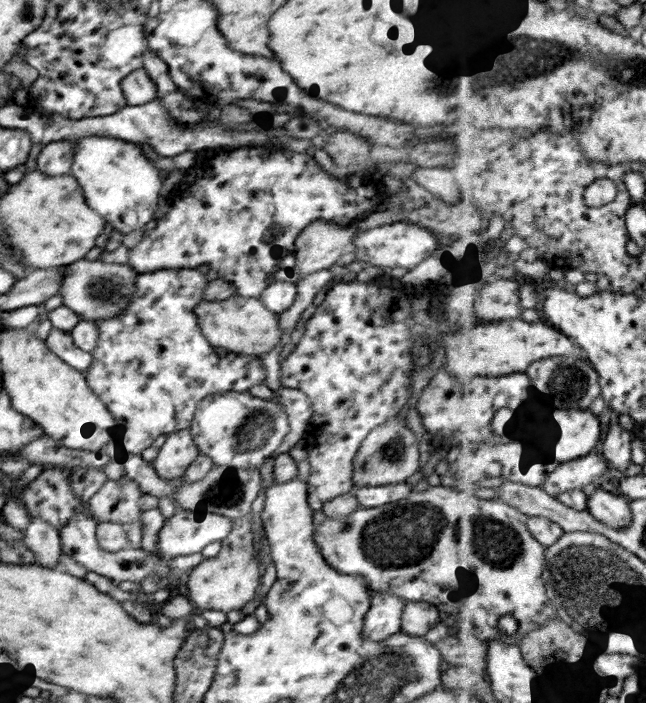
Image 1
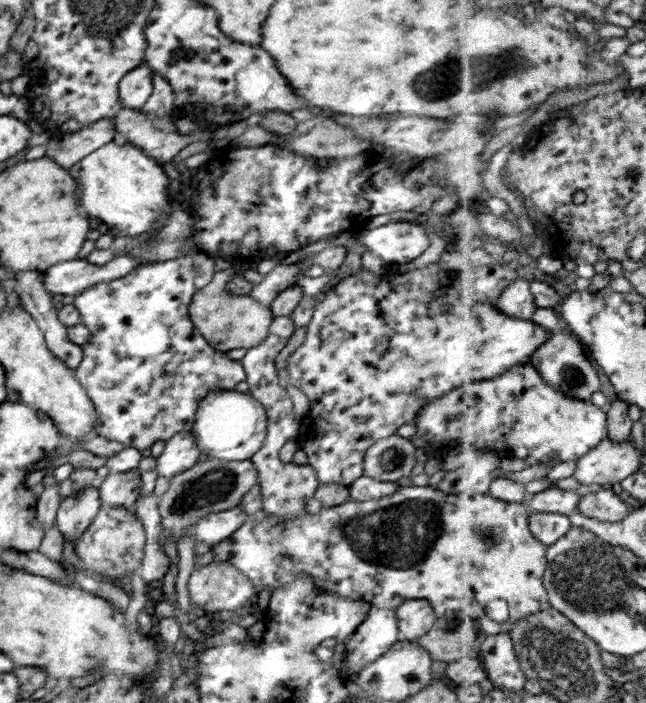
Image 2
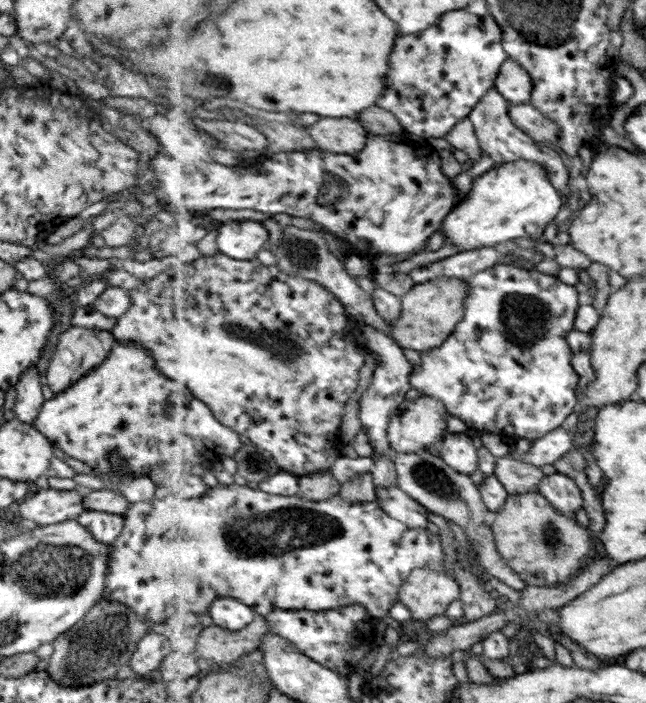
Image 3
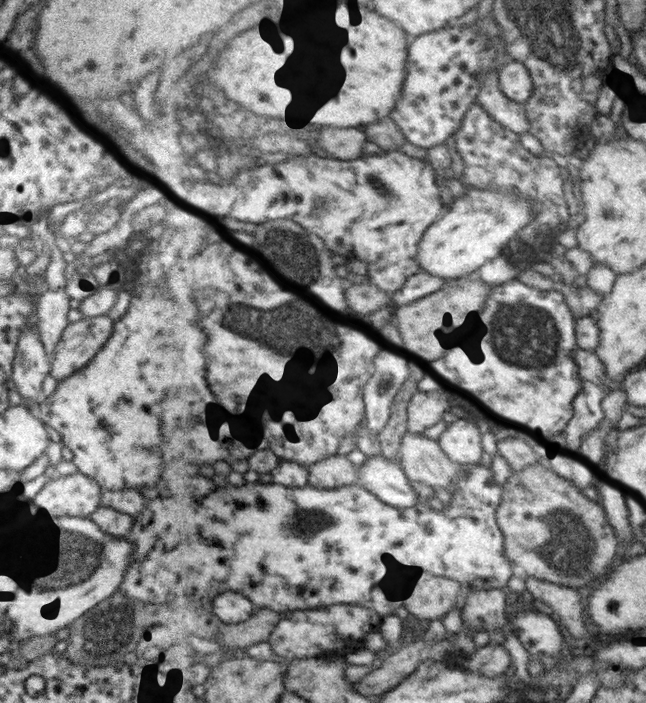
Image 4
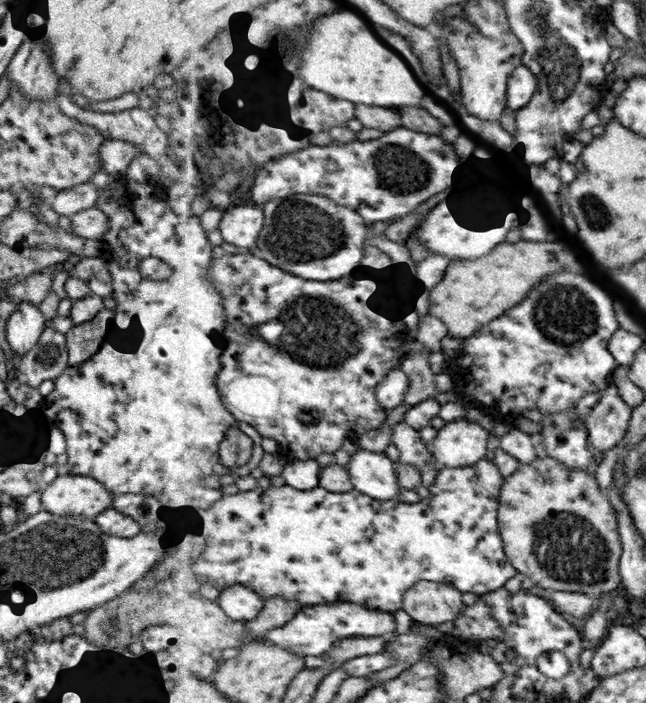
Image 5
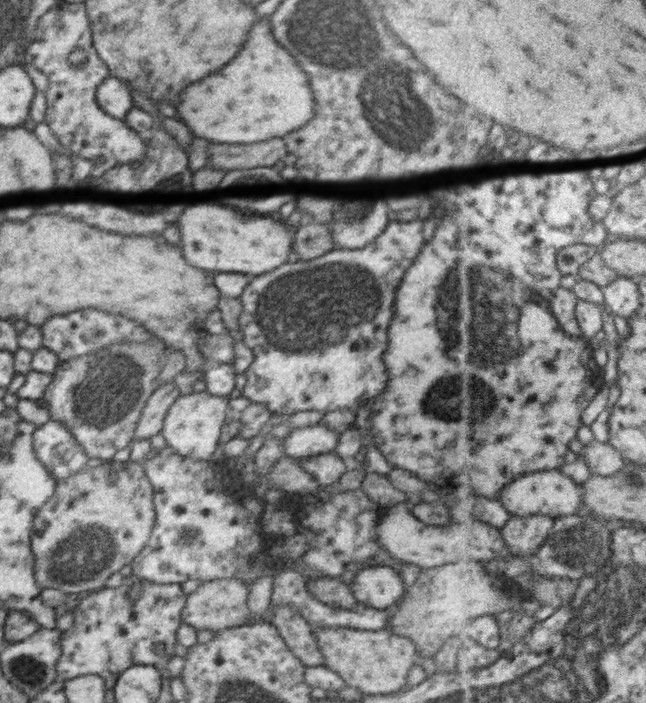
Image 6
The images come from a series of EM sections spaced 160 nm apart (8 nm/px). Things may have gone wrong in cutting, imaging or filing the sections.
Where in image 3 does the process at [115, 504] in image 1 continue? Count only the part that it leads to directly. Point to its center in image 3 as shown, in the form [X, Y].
[518, 478]

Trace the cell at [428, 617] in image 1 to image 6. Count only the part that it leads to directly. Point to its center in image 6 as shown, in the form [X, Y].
[378, 587]

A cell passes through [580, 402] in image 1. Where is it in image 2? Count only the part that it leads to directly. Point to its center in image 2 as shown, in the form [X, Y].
[562, 361]

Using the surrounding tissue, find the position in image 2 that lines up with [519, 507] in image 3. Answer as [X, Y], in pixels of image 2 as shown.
[126, 507]

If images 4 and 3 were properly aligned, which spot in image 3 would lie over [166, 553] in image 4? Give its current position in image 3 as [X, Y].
[163, 557]

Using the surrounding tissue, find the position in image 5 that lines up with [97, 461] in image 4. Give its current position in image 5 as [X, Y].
[96, 462]

